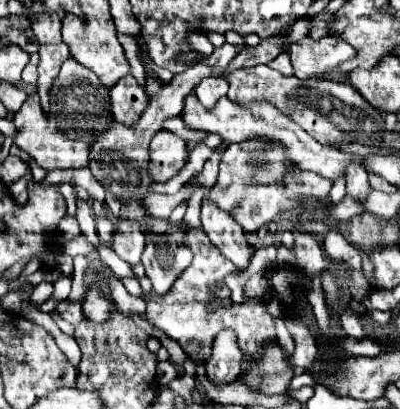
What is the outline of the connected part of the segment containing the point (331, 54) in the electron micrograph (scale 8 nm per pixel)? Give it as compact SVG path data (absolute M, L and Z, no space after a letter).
M325 35L319 41L305 37L291 45L289 53L297 79L327 77L339 63L357 55L357 51L339 35Z

